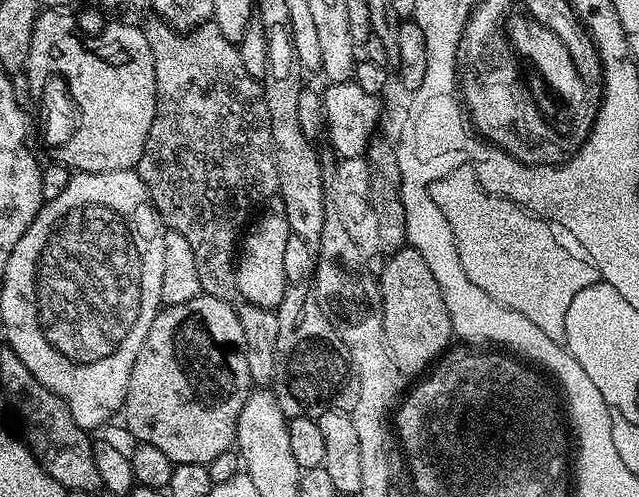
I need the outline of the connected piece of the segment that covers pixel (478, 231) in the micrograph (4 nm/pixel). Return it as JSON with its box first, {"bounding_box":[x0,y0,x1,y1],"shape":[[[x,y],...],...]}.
{"bounding_box":[429,168,597,337],"shape":[[[457,168],[457,173],[442,180],[436,180],[429,188],[429,196],[447,221],[456,241],[457,253],[460,256],[461,267],[465,274],[482,291],[506,309],[521,312],[533,324],[551,337],[559,337],[565,332],[565,316],[573,296],[583,288],[597,281],[597,268],[586,257],[578,258],[570,254],[561,243],[555,239],[555,234],[544,219],[534,215],[530,210],[512,202],[510,197],[500,196],[495,192],[488,192],[477,184],[477,180],[469,168]]]}

